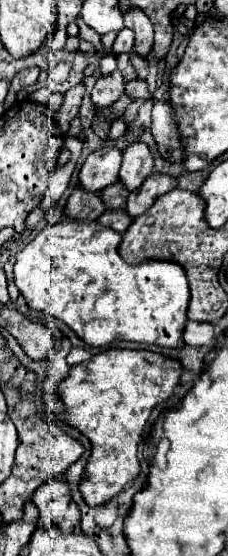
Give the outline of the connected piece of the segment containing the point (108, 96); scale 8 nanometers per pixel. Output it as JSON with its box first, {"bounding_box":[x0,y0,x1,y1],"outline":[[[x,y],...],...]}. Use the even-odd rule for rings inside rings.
{"bounding_box":[91,71,125,107],"outline":[[[113,71],[111,75],[99,77],[93,91],[91,91],[91,99],[97,107],[109,107],[113,105],[121,95],[125,93],[125,81],[121,71]]]}

